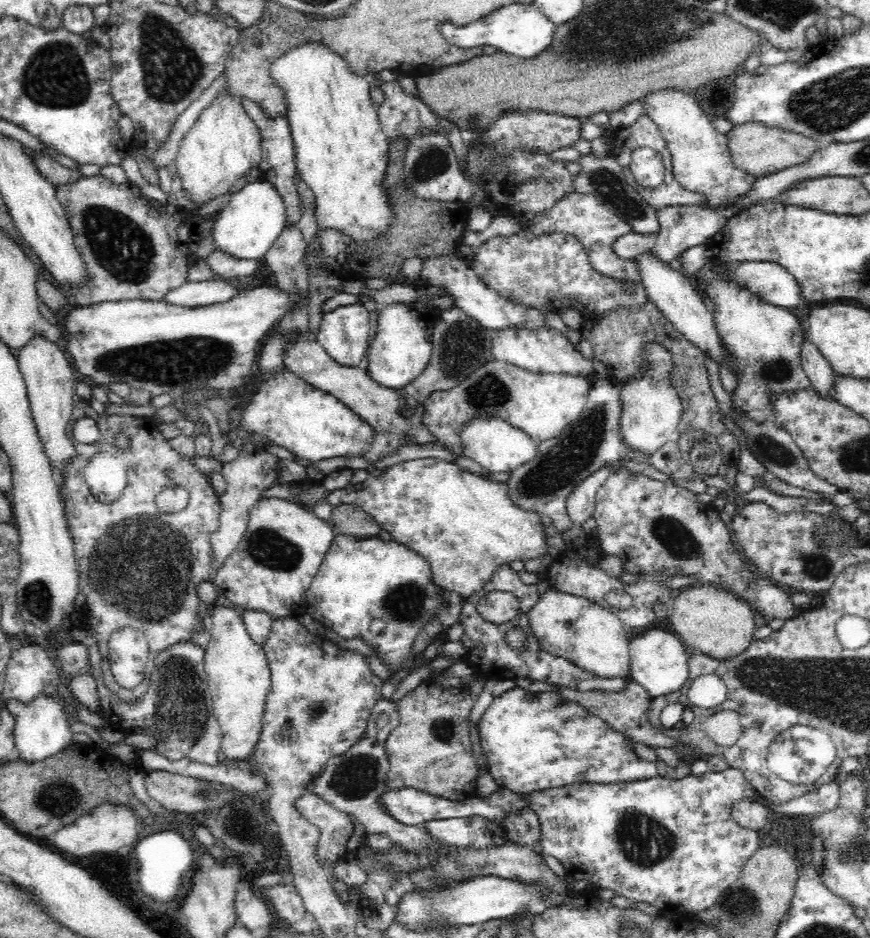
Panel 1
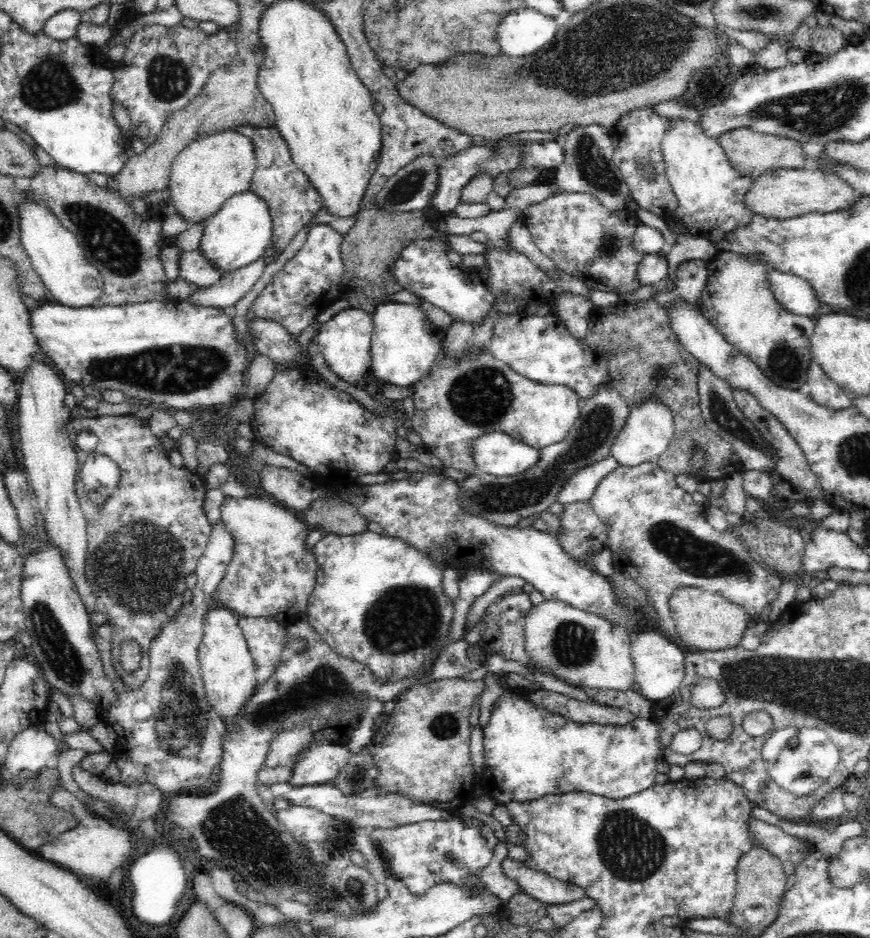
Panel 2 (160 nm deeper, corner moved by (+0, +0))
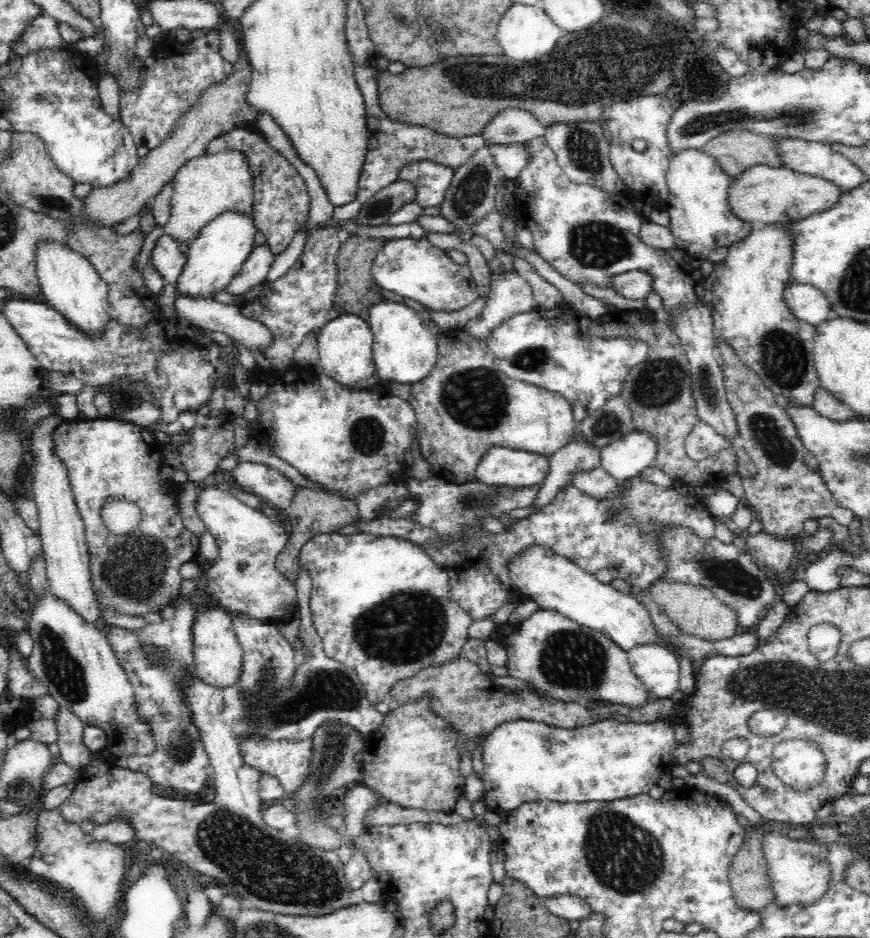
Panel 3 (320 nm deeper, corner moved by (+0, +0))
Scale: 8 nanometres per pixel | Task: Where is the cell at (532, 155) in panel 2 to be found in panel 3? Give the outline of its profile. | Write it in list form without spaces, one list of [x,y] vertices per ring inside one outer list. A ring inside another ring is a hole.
[[[523,143],[496,144],[488,147],[504,177],[515,179],[527,167],[531,152]]]

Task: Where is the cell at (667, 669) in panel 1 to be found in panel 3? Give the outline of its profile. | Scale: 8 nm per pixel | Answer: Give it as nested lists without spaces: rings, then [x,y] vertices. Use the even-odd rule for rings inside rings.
[[[660,642],[644,643],[642,646],[630,648],[627,653],[634,675],[643,683],[651,699],[670,699],[674,692],[678,692],[680,658],[672,648],[662,646]]]

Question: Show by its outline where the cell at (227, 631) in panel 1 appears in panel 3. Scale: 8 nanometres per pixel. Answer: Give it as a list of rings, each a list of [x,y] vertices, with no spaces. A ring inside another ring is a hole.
[[[221,607],[211,608],[196,614],[193,637],[193,675],[198,680],[215,689],[227,689],[241,680],[243,648],[239,645],[233,619],[227,610]]]

